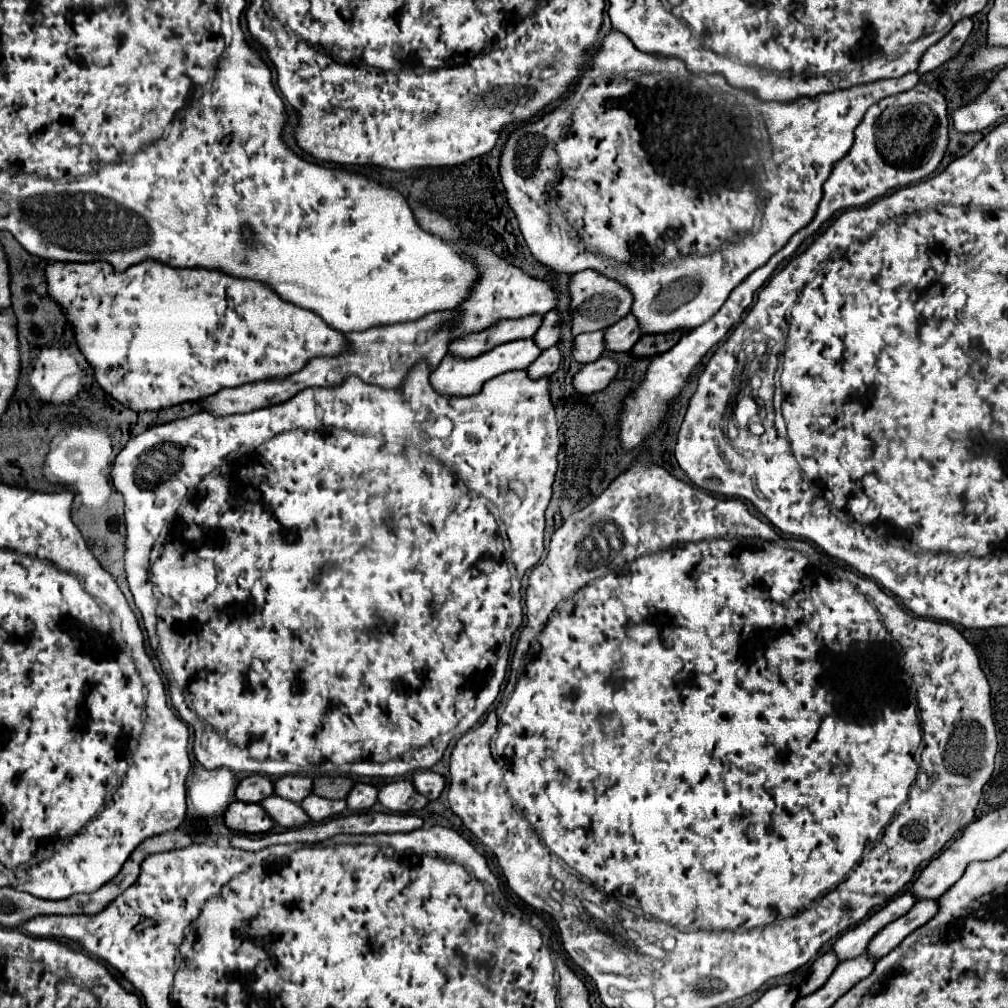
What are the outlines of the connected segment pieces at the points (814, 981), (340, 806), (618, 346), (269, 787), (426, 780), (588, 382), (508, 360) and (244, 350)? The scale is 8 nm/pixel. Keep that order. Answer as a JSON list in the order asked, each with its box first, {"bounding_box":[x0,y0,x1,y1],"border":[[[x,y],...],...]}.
[{"bounding_box":[799,950,839,996],"border":[[[833,950],[827,952],[827,954],[823,954],[823,956],[819,956],[819,958],[813,962],[813,966],[811,966],[811,976],[807,978],[805,984],[801,984],[799,994],[801,994],[801,996],[809,996],[811,992],[819,990],[819,988],[829,980],[829,976],[831,976],[833,970],[837,968],[837,964],[839,964],[839,958],[835,956]]]},{"bounding_box":[301,794,347,822],"border":[[[311,794],[311,796],[307,796],[307,800],[301,802],[301,808],[311,816],[313,822],[323,822],[323,820],[343,814],[347,810],[347,802],[345,800],[327,800],[327,798],[319,798],[319,796]]]},{"bounding_box":[605,314,643,352],"border":[[[627,314],[623,320],[605,330],[605,348],[613,352],[629,352],[641,336],[643,332],[637,318],[633,314]]]},{"bounding_box":[237,776,275,802],"border":[[[247,776],[239,786],[237,786],[237,800],[241,802],[263,802],[267,796],[275,794],[273,790],[273,780],[267,776]]]},{"bounding_box":[413,770,445,800],"border":[[[417,770],[413,776],[413,786],[427,800],[437,800],[445,788],[445,776],[431,770]]]},{"bounding_box":[573,358,619,394],"border":[[[599,358],[591,364],[585,364],[581,372],[573,378],[573,384],[577,392],[581,394],[593,394],[603,388],[607,388],[619,372],[619,364],[613,358]]]},{"bounding_box":[431,338,541,396],"border":[[[525,338],[525,340],[513,340],[501,346],[495,346],[493,350],[479,354],[475,358],[457,358],[457,356],[445,356],[441,360],[441,364],[437,366],[437,370],[431,374],[431,384],[435,386],[435,390],[439,390],[441,394],[461,394],[461,396],[469,396],[469,394],[477,394],[483,384],[503,372],[509,370],[525,370],[531,366],[531,362],[535,362],[541,354],[541,348],[537,348],[533,338]]]},{"bounding_box":[47,260,347,412],"border":[[[155,260],[129,266],[125,272],[115,272],[107,262],[57,262],[47,266],[47,288],[67,314],[83,356],[95,368],[99,386],[135,412],[169,408],[187,402],[187,398],[189,402],[203,400],[223,388],[247,382],[285,378],[315,356],[337,356],[347,350],[343,334],[329,328],[315,312],[283,302],[261,282],[237,280],[221,272],[181,270]]]}]

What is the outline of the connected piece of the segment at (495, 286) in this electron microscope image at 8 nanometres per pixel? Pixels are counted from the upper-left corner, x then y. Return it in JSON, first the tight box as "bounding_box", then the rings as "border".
{"bounding_box":[457,244,559,336],"border":[[[469,244],[467,248],[475,256],[473,262],[479,266],[479,280],[473,286],[469,298],[459,306],[463,310],[459,332],[457,332],[459,336],[469,334],[469,332],[479,332],[479,330],[495,324],[497,320],[503,320],[503,318],[547,314],[549,310],[553,310],[557,306],[559,296],[549,282],[527,276],[523,270],[507,264],[503,258],[499,258],[497,254],[493,254],[491,250],[483,248],[479,244]]]}

